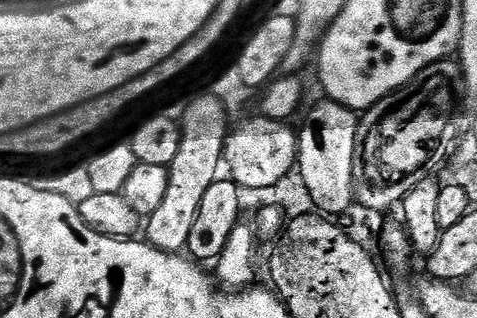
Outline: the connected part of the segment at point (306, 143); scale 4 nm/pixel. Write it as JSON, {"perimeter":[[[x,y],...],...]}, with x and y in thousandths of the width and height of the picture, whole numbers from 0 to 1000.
{"perimeter":[[[673,321],[644,355],[642,377],[633,387],[633,412],[629,399],[623,415],[621,535],[633,550],[660,654],[686,679],[709,682],[700,676],[721,673],[734,648],[740,654],[746,638],[738,531],[751,440],[753,365],[727,336],[713,333],[711,324]]]}

